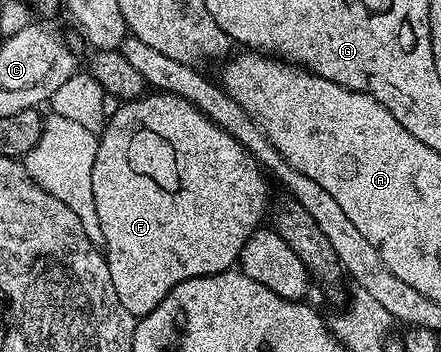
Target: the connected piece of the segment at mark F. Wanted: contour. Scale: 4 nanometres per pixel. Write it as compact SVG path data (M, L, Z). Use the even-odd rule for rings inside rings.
M152 93L140 99L123 102L115 111L113 108L105 127L98 135L96 165L92 165L92 201L96 201L96 217L100 217L100 233L104 233L108 273L112 273L112 286L116 288L116 297L120 297L120 305L124 305L128 313L141 317L156 309L156 305L160 305L160 301L164 301L164 297L169 291L176 289L180 281L231 270L241 260L248 237L259 230L261 223L258 222L266 215L266 205L270 201L269 182L271 180L264 174L264 168L223 127L214 124L196 105L184 101L184 97Z

